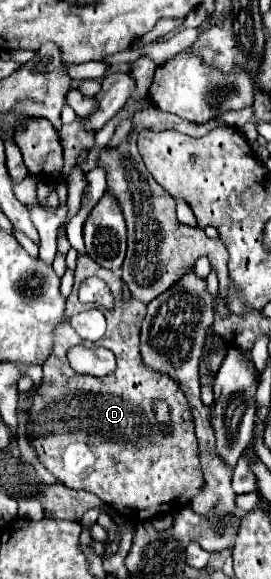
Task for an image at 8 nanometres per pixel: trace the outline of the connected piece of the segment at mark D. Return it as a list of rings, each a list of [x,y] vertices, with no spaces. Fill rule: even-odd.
[[[88,255],[78,257],[76,273],[74,273],[74,289],[68,297],[68,313],[80,313],[84,310],[98,307],[108,321],[108,333],[94,343],[94,347],[106,347],[116,355],[116,371],[104,379],[90,377],[90,375],[80,375],[76,373],[66,359],[68,347],[74,345],[86,345],[76,331],[70,331],[70,323],[64,321],[60,327],[56,327],[54,333],[54,345],[52,345],[52,355],[44,361],[42,371],[42,383],[32,389],[30,395],[30,409],[28,409],[28,419],[26,419],[26,439],[32,445],[32,449],[38,455],[38,461],[66,487],[70,489],[84,489],[88,493],[94,493],[100,497],[106,505],[110,505],[114,511],[118,511],[124,519],[132,523],[142,523],[150,521],[156,515],[162,513],[176,513],[180,507],[186,507],[186,503],[198,493],[198,489],[204,483],[202,471],[200,471],[200,461],[198,461],[198,441],[194,435],[194,423],[192,415],[188,413],[186,407],[186,397],[180,391],[178,383],[174,383],[168,375],[150,371],[144,367],[140,351],[138,351],[138,335],[140,335],[140,325],[146,315],[146,305],[130,299],[128,303],[120,303],[118,295],[122,291],[122,279],[118,273],[102,269],[96,261],[92,261]],[[86,277],[100,277],[106,281],[110,291],[114,293],[114,307],[106,309],[102,305],[91,305],[78,301],[78,287]],[[156,401],[166,401],[170,407],[170,423],[162,425],[156,419],[154,403]]]

